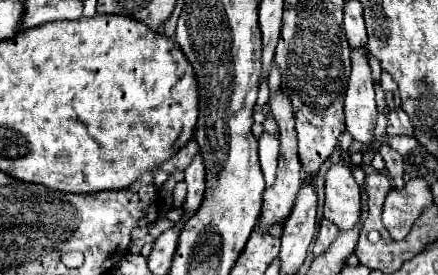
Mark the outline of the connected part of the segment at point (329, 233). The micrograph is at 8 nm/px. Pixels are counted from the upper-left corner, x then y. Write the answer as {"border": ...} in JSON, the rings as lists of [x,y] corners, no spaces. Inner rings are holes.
{"border":[[[321,219],[317,241],[313,245],[313,255],[315,257],[323,255],[331,247],[331,243],[337,239],[337,235],[339,235],[339,231],[335,229],[335,225],[331,225],[331,221],[327,221],[327,219]]]}

